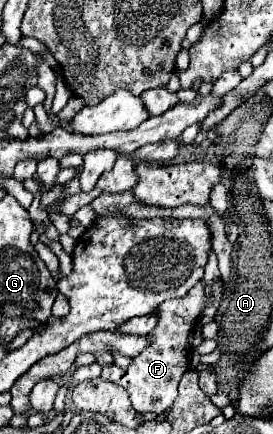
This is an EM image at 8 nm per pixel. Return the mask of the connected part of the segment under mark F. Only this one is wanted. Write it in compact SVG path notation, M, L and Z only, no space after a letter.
M200 281L190 293L176 301L164 301L160 305L160 321L156 329L148 335L150 345L132 359L132 365L126 369L120 369L118 365L108 365L102 369L102 379L122 385L130 393L132 407L140 413L164 413L176 399L178 393L178 381L188 369L190 359L190 345L188 339L198 325L198 317L204 311L204 283Z

